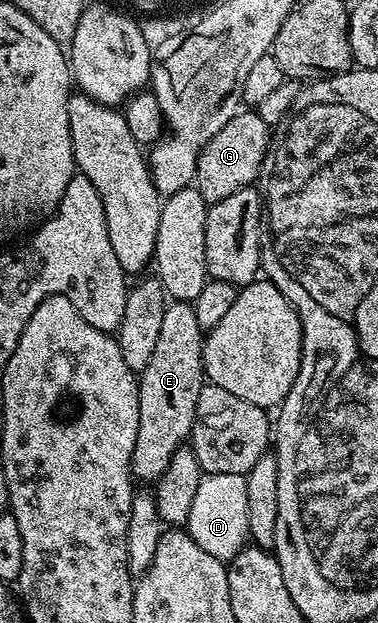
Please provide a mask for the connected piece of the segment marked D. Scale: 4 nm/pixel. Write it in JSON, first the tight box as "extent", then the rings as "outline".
{"extent":[185,473,249,563],"outline":[[[204,473],[201,483],[197,483],[197,495],[193,498],[193,507],[185,532],[201,547],[209,551],[213,559],[230,563],[249,541],[249,499],[245,496],[246,476]]]}

